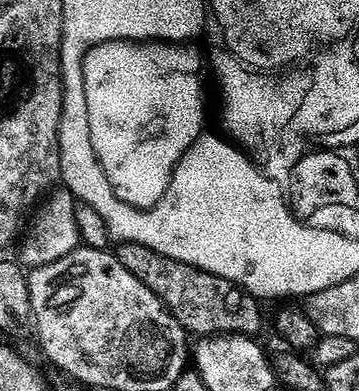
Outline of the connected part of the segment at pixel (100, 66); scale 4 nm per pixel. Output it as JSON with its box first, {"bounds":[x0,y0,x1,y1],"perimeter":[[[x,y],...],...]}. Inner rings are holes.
{"bounds":[80,47,206,207],"perimeter":[[[84,47],[80,61],[82,69],[82,95],[88,103],[88,126],[92,148],[103,171],[112,180],[116,197],[131,207],[154,207],[164,195],[179,160],[191,144],[203,134],[206,123],[206,99],[202,96],[203,48],[192,49],[192,55],[175,47]],[[138,71],[155,71],[156,74],[174,75],[171,79],[138,79]]]}

